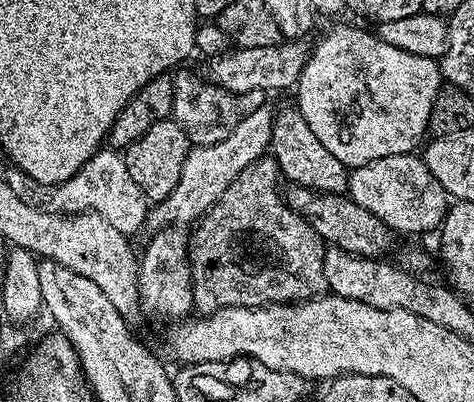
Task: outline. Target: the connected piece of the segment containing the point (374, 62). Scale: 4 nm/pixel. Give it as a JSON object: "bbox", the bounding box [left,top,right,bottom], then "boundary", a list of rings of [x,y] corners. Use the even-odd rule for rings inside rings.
{"bbox":[296,27,443,169],"boundary":[[[334,27],[318,44],[314,43],[309,52],[309,59],[298,78],[296,105],[324,149],[328,149],[328,153],[347,169],[353,169],[378,158],[413,152],[422,134],[427,134],[429,114],[443,84],[442,68],[437,58],[396,49],[382,41],[378,34],[362,27]]]}

